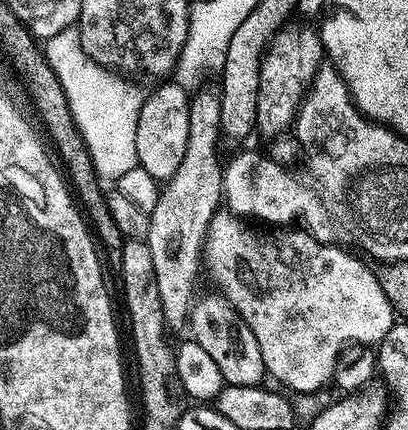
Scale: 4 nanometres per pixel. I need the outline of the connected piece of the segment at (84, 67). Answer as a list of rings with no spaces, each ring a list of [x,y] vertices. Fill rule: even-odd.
[[[76,27],[65,28],[54,37],[46,39],[43,44],[45,57],[49,60],[51,70],[59,78],[63,90],[67,94],[67,102],[71,106],[71,114],[87,142],[87,150],[93,159],[98,177],[105,182],[115,182],[127,170],[138,167],[137,150],[135,148],[137,123],[143,92],[140,92],[129,80],[124,80],[120,71],[107,68],[97,63],[81,46],[81,33]]]

